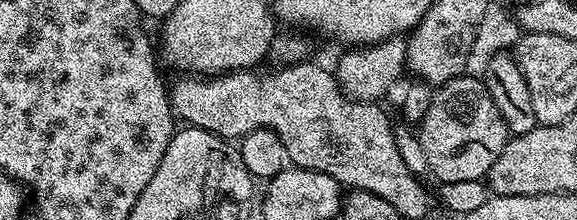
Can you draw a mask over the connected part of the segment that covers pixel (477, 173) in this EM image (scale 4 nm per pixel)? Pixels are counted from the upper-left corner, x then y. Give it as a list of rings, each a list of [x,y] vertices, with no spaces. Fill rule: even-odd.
[[[462,74],[442,85],[435,92],[429,114],[417,124],[419,148],[439,182],[482,181],[509,139],[507,123],[501,118],[486,83],[469,75]]]

